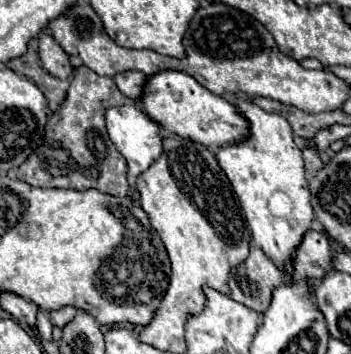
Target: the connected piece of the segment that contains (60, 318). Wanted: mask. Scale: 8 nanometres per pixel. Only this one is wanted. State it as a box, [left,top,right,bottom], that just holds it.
[50,306,78,328]

